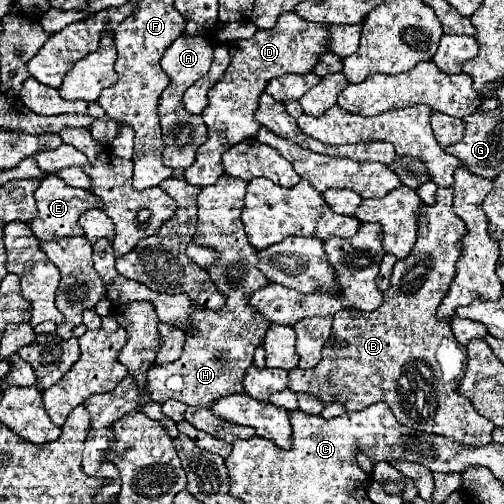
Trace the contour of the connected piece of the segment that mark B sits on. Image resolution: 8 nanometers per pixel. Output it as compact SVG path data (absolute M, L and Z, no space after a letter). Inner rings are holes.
M452 187L438 189L436 203L420 207L418 239L416 239L410 255L400 259L394 265L390 287L384 293L382 305L372 313L352 315L348 309L338 311L334 315L332 335L322 349L322 361L312 369L294 367L292 371L288 371L288 389L290 391L314 395L324 405L342 403L346 407L346 411L362 411L378 401L384 401L384 403L388 403L388 407L392 409L396 419L414 431L444 435L448 439L460 441L462 445L474 445L474 447L487 445L492 441L490 433L492 433L494 425L488 419L484 419L466 397L456 393L458 383L460 383L458 377L450 383L442 381L442 371L440 371L438 359L436 359L436 355L440 351L442 351L442 355L446 353L446 357L454 353L454 351L442 347L446 343L444 339L454 343L454 335L450 331L450 321L436 321L436 309L438 309L440 301L446 297L448 287L456 275L456 261L462 255L462 237L466 235L464 221L452 211L452 199L454 199Z

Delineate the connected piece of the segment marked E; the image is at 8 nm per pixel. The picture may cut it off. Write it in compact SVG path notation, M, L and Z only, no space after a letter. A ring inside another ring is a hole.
M48 175L40 187L36 189L34 193L36 197L36 207L38 207L38 217L30 223L30 229L34 231L34 235L42 241L54 241L54 239L60 239L60 237L78 237L83 236L84 231L80 225L78 225L78 219L84 211L88 209L96 209L100 207L100 197L92 195L90 191L84 191L84 189L74 189L74 187L68 187L64 185L64 181L60 181L58 177L54 175Z

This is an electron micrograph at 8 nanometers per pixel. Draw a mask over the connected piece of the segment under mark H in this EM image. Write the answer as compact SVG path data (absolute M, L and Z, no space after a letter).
M226 175L226 177L220 177L220 181L216 181L214 185L204 187L198 195L198 225L196 225L196 233L194 233L194 243L206 245L216 251L216 261L212 265L208 265L206 271L208 271L212 283L226 297L226 305L220 311L210 311L210 309L202 309L202 307L194 309L194 313L190 315L190 329L186 331L186 343L184 343L182 357L172 361L170 365L154 365L148 371L146 387L150 389L150 397L156 403L164 403L166 399L176 399L188 406L207 408L220 397L226 397L232 393L246 393L242 387L242 379L244 379L248 367L252 365L256 347L262 345L264 335L266 335L268 327L272 325L258 309L254 309L250 305L252 293L256 289L262 289L264 285L270 285L272 281L268 277L264 277L264 273L258 269L258 255L256 255L258 251L250 245L250 241L244 233L242 219L240 219L240 213L244 211L246 187L248 187L248 181Z

